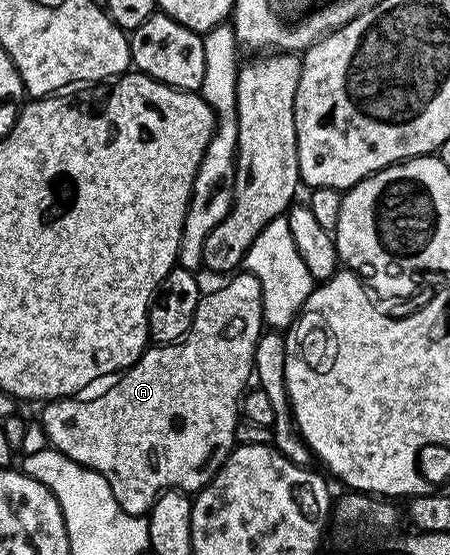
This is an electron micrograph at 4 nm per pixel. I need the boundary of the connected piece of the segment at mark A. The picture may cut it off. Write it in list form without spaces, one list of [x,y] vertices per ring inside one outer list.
[[[237,274],[226,282],[222,288],[217,288],[214,292],[206,291],[201,297],[199,306],[195,310],[195,318],[189,332],[178,340],[175,344],[159,344],[146,347],[145,353],[134,362],[130,368],[116,377],[117,384],[113,384],[106,390],[102,396],[93,396],[90,400],[81,400],[85,398],[66,398],[63,400],[50,400],[44,405],[41,412],[41,428],[45,431],[45,436],[50,445],[62,452],[67,458],[79,462],[85,468],[95,470],[107,478],[107,486],[111,486],[111,494],[127,510],[127,514],[132,516],[145,516],[152,508],[157,497],[163,492],[176,490],[186,494],[196,494],[220,472],[221,467],[225,465],[225,460],[229,453],[233,451],[238,443],[237,437],[237,418],[239,420],[239,409],[242,407],[242,397],[247,392],[245,383],[251,380],[255,369],[253,366],[253,355],[258,338],[263,331],[263,317],[261,315],[261,287],[254,276],[248,274]]]

